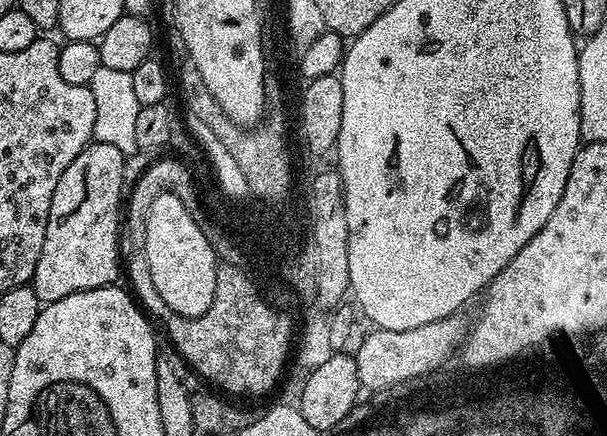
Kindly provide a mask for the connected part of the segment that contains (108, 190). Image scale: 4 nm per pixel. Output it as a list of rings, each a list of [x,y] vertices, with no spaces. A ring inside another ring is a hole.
[[[95,141],[84,147],[81,155],[65,167],[65,175],[61,175],[61,183],[57,183],[57,191],[53,191],[53,203],[49,207],[45,227],[45,247],[41,247],[41,259],[37,259],[37,271],[31,277],[30,286],[40,303],[65,299],[65,295],[73,295],[77,291],[100,289],[112,284],[118,273],[120,276],[121,202],[125,197],[123,159],[123,153],[116,147]]]

